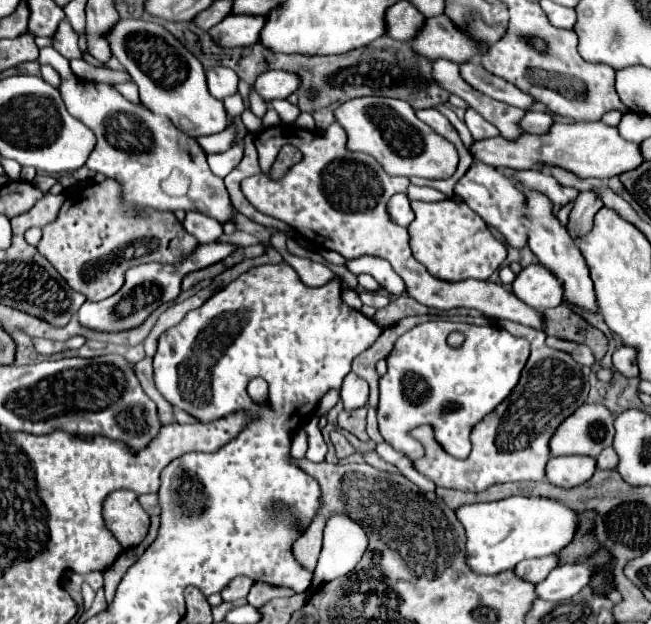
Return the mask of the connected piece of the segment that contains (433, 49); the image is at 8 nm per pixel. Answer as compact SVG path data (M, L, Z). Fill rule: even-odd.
M447 15L427 19L425 27L411 41L411 45L421 55L427 55L427 59L435 61L445 57L455 63L471 61L471 57L485 51L485 47L475 47L475 43L471 43L471 35L463 35L463 31L459 31L459 27L455 27Z

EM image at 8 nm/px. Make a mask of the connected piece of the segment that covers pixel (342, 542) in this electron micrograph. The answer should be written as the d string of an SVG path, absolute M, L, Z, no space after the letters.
M331 513L323 529L323 547L311 589L315 591L317 587L353 571L363 557L363 551L367 551L367 543L367 533L357 521L345 513Z

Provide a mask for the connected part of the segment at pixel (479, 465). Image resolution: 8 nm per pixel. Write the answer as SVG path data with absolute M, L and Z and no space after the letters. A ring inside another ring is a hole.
M501 321L511 335L521 335L531 343L529 361L521 373L519 383L511 395L485 415L473 427L473 451L467 459L453 459L433 439L431 427L419 427L413 437L425 445L425 455L415 461L415 467L435 481L437 487L461 489L461 491L485 491L497 483L509 481L543 481L545 465L549 461L549 441L559 423L567 419L577 407L587 401L587 381L575 359L569 353L549 349L545 345L545 333L519 323Z

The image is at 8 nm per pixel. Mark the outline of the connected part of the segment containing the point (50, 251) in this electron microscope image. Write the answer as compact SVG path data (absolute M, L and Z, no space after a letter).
M113 179L95 183L93 187L83 189L83 193L71 193L61 207L59 217L41 231L43 237L37 245L41 255L59 271L71 289L83 293L89 301L101 301L115 295L121 289L129 267L149 261L177 263L197 247L197 239L187 235L183 223L177 221L171 211L127 207L123 203L123 191Z

